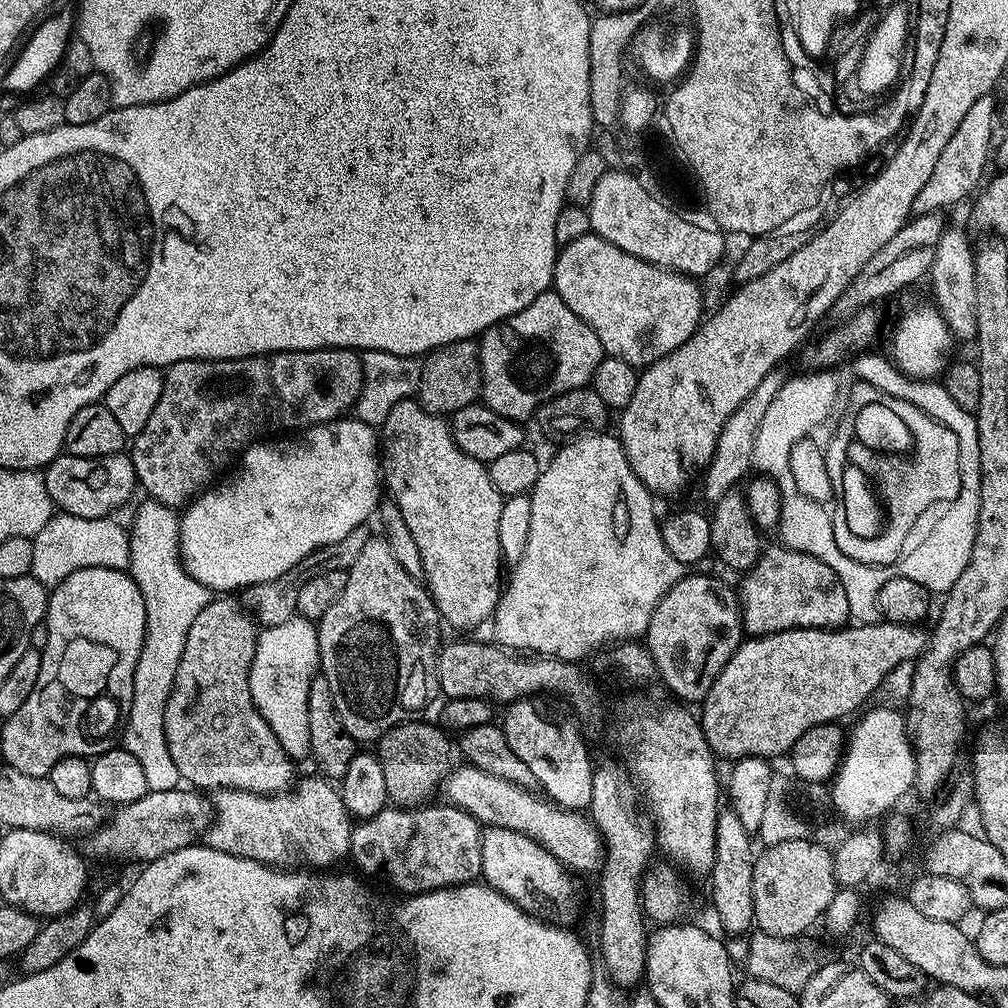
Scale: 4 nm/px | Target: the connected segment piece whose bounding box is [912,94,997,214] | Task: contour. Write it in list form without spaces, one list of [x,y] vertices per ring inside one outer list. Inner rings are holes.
[[[989,94],[978,98],[978,102],[974,102],[974,106],[970,106],[970,111],[962,117],[958,130],[954,130],[950,142],[946,142],[946,147],[943,148],[938,163],[930,173],[926,186],[922,186],[922,190],[918,190],[918,198],[914,198],[912,207],[913,213],[939,213],[940,208],[962,203],[968,195],[971,197],[981,187],[982,181],[985,179],[984,167],[990,164],[990,153],[993,151],[994,137],[997,135],[994,97],[995,95]]]

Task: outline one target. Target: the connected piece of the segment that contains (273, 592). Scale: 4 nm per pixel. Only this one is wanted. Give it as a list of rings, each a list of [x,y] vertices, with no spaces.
[[[360,524],[354,530],[350,530],[350,534],[346,534],[346,538],[342,538],[342,542],[331,544],[328,548],[306,557],[302,562],[298,562],[298,566],[286,570],[286,574],[282,574],[270,582],[253,584],[251,588],[247,589],[246,604],[255,619],[264,628],[282,626],[282,622],[290,622],[290,618],[297,615],[298,592],[302,590],[302,586],[306,586],[306,582],[310,582],[310,578],[314,578],[320,572],[349,569],[370,539],[368,530],[370,530],[368,524]]]

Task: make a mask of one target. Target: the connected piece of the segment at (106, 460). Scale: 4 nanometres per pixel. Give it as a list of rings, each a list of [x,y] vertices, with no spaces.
[[[61,454],[50,461],[42,475],[53,505],[61,513],[78,518],[111,517],[115,513],[112,511],[122,507],[131,498],[132,491],[137,491],[138,488],[132,457],[128,454],[98,458]]]

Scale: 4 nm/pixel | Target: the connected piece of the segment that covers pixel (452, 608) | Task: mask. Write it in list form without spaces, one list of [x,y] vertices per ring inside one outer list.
[[[409,398],[398,402],[398,406],[394,406],[394,410],[390,410],[386,422],[382,425],[382,484],[387,495],[398,506],[398,510],[402,510],[402,519],[406,522],[410,535],[414,537],[414,542],[418,542],[418,554],[422,554],[426,588],[431,593],[431,598],[436,604],[441,621],[445,625],[453,624],[456,628],[472,628],[475,624],[482,623],[484,619],[487,621],[493,615],[502,591],[502,576],[500,580],[502,557],[500,555],[500,543],[498,542],[498,518],[502,518],[502,506],[505,497],[500,495],[500,491],[496,489],[494,482],[490,482],[490,474],[485,461],[470,458],[470,454],[466,454],[457,446],[452,437],[449,421],[445,417],[436,416],[434,413],[425,410],[420,405],[419,399]]]

